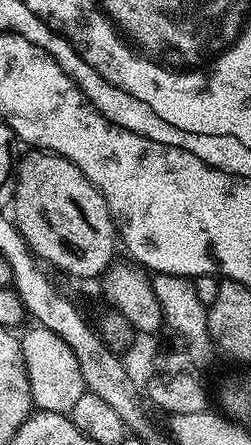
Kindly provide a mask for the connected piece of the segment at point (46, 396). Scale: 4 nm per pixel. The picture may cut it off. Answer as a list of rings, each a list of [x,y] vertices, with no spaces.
[[[33,325],[31,329],[22,334],[20,351],[24,357],[26,376],[30,380],[32,405],[36,410],[71,415],[76,401],[86,393],[82,368],[78,368],[78,356],[74,356],[70,344],[66,344],[62,336],[54,336],[50,328]]]

